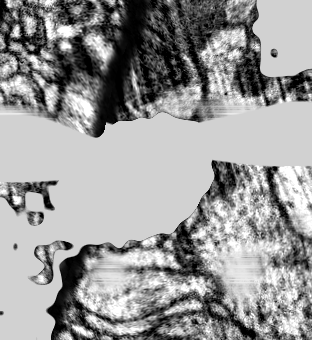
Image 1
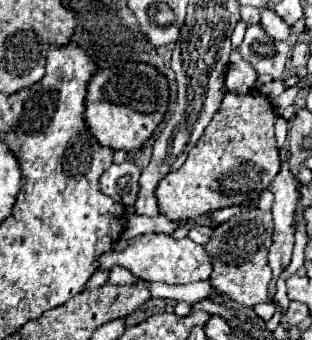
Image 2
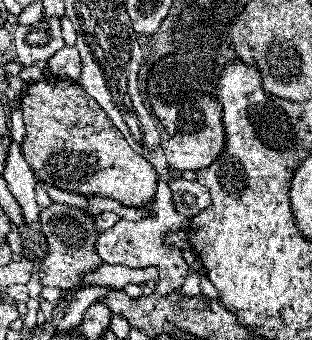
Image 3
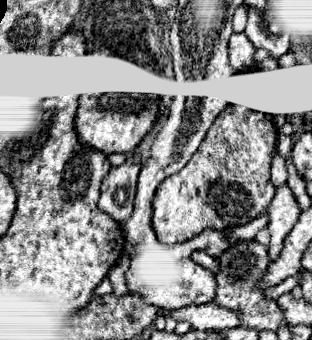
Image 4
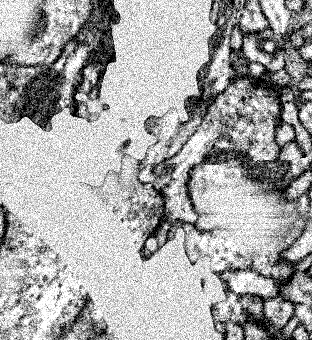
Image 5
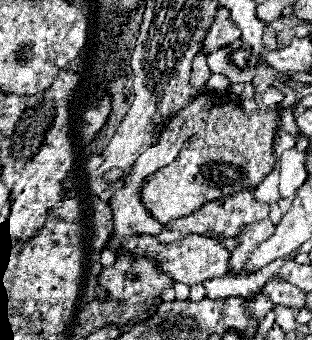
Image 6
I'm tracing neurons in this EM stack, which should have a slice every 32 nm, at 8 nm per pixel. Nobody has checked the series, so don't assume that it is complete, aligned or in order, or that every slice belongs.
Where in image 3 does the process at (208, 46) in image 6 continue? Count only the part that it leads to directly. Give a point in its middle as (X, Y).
(53, 7)

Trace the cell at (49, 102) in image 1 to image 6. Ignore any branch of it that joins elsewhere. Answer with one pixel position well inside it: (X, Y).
(285, 140)

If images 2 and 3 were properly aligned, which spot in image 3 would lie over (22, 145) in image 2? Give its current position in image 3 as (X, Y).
(286, 156)

